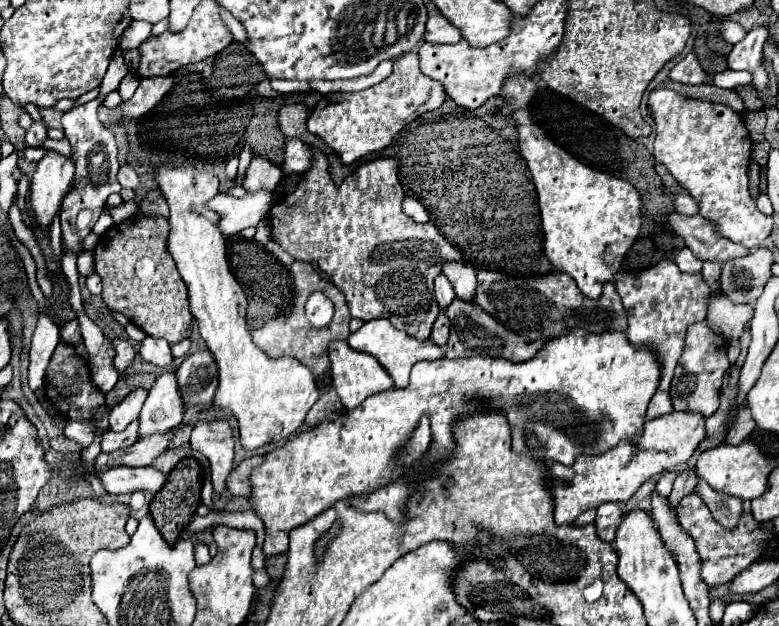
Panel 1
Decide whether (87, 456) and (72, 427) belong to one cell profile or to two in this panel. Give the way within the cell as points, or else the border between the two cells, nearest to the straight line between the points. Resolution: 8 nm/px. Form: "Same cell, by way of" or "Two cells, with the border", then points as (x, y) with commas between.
Two cells, with the border (83, 448), (89, 447), (90, 444), (93, 442), (97, 429)

